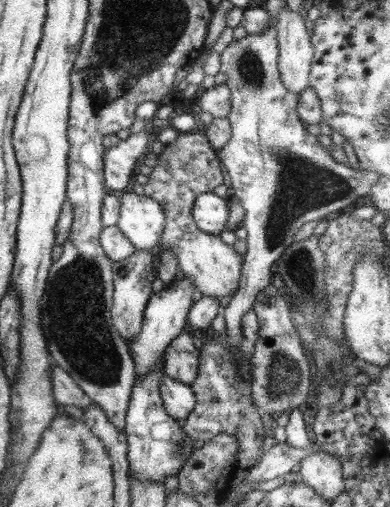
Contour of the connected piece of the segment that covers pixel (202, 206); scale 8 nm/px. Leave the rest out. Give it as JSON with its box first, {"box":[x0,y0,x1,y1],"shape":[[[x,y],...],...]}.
{"box":[191,192,227,236],"shape":[[[213,192],[196,194],[192,204],[191,218],[199,230],[217,236],[224,230],[227,217],[225,197],[219,197]]]}

